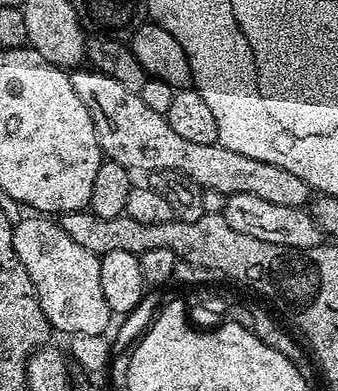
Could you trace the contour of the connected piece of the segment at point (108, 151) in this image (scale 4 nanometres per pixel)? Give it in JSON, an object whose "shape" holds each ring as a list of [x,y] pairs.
{"shape":[[[129,90],[117,92],[113,104],[107,108],[117,130],[113,132],[95,132],[99,151],[106,159],[117,162],[129,170],[140,168],[143,174],[157,170],[177,170],[189,178],[193,178],[204,190],[216,188],[222,194],[232,192],[248,192],[257,194],[257,198],[265,198],[267,190],[279,192],[275,202],[281,206],[293,206],[306,209],[313,200],[313,189],[297,174],[285,170],[281,166],[273,166],[269,162],[261,162],[257,158],[249,158],[245,154],[237,154],[237,150],[229,150],[224,144],[198,144],[189,142],[179,135],[173,134],[173,126],[169,126],[166,116],[149,110],[145,102],[141,102],[138,92]]]}

